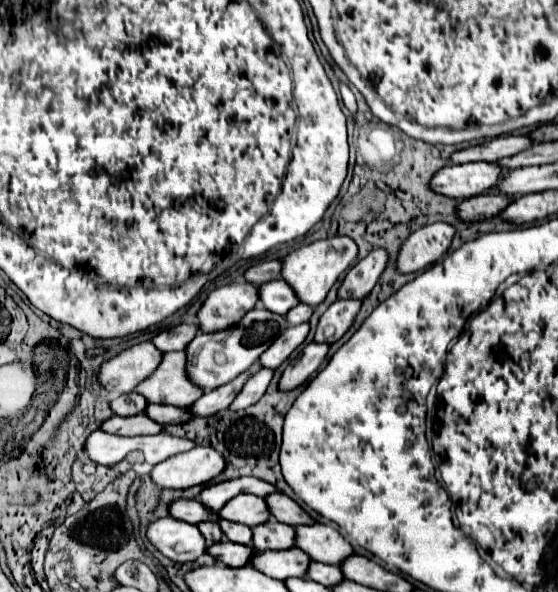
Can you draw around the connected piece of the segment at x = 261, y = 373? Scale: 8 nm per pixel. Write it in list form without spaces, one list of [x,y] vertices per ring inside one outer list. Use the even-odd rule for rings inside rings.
[[[258,368],[250,378],[248,378],[248,384],[244,384],[242,392],[236,396],[236,400],[228,406],[230,410],[244,410],[252,404],[256,404],[262,394],[266,392],[270,380],[274,376],[274,370],[266,370],[266,368]]]

